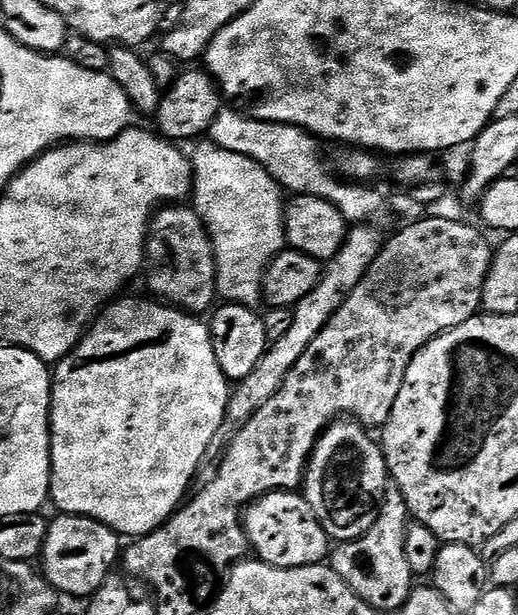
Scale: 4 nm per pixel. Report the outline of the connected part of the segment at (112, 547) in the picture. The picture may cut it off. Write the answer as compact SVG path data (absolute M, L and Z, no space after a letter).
M55 514L44 539L40 556L40 571L58 593L66 595L95 595L120 563L120 536L108 525L83 515Z

